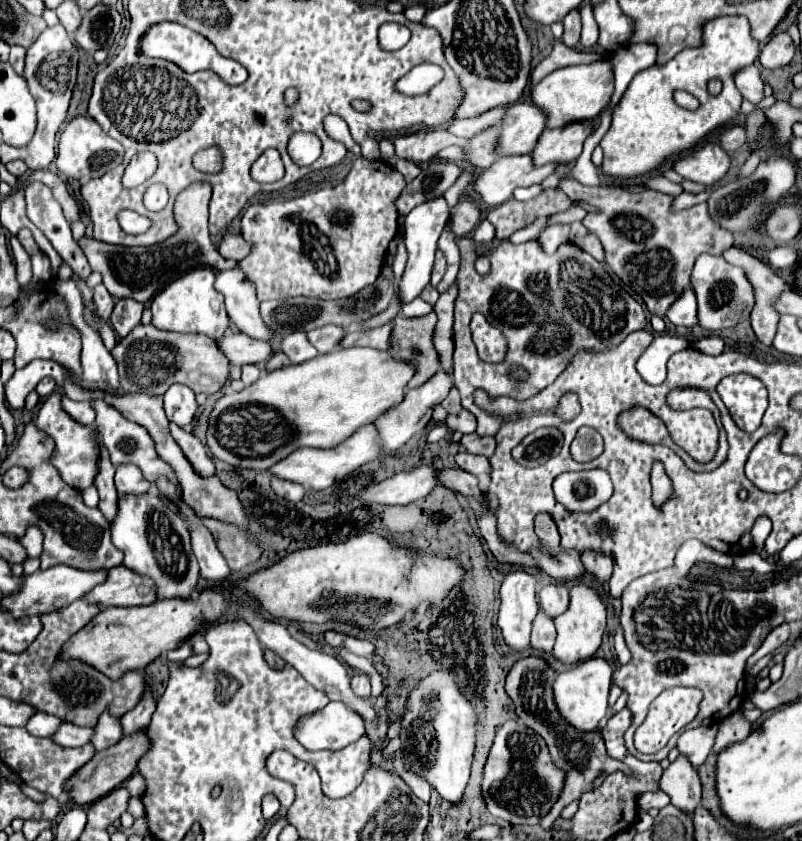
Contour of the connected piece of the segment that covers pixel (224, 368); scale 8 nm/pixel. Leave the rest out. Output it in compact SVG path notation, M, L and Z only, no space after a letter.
M138 325L120 339L112 351L116 355L120 385L128 393L148 393L162 397L170 385L182 383L194 393L218 393L230 379L230 361L218 347L218 341L204 335L180 335L160 331L154 325Z

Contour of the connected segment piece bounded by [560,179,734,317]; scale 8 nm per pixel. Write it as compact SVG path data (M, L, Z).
M564 179L560 189L572 199L582 199L600 207L600 213L588 213L582 223L600 237L606 249L606 263L644 299L652 315L666 317L684 289L692 289L690 275L698 255L722 255L734 243L732 233L720 229L708 217L706 203L684 211L672 211L674 197L652 189L630 193L610 187L584 187L572 179Z

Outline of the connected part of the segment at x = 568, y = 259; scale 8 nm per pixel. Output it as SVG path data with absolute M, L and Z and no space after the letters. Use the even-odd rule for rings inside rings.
M468 237L460 239L458 247L462 253L462 265L456 279L458 299L454 321L460 325L454 325L456 351L452 377L456 389L460 391L462 407L478 419L476 433L480 437L496 435L504 421L484 409L478 409L478 405L474 403L474 393L478 389L492 399L504 396L518 400L528 399L540 389L554 383L554 379L566 369L566 365L578 351L612 349L620 345L628 333L644 329L648 325L642 305L614 283L606 265L596 261L590 253L582 251L570 241L562 243L554 251L554 255L544 253L538 239L520 245L500 243L490 257L492 269L488 275L478 275L474 271L474 261L480 253L484 253L484 247L480 251L478 245ZM474 313L482 313L490 321L490 325L498 327L506 337L508 351L504 361L496 363L496 369L492 363L480 361L472 343L470 319ZM512 365L522 365L524 369L528 369L528 379L512 379L508 374Z

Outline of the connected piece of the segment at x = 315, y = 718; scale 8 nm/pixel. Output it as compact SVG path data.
M330 701L324 709L300 717L294 737L310 751L342 749L364 735L358 713L340 701Z

